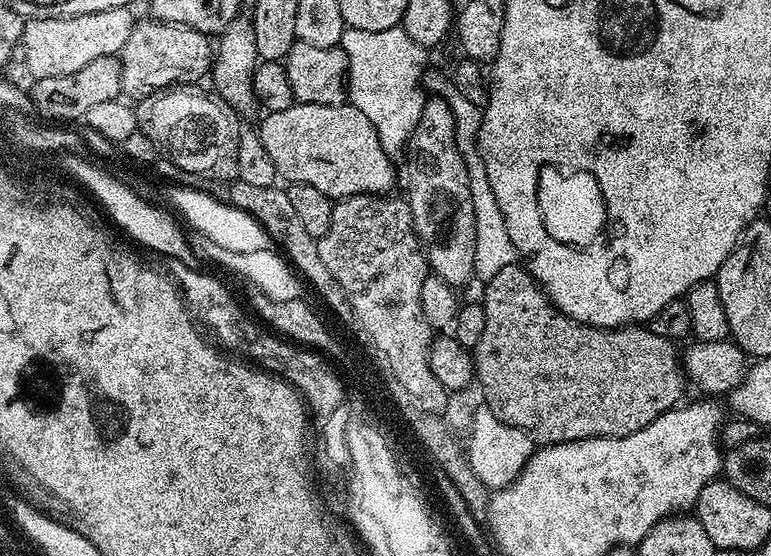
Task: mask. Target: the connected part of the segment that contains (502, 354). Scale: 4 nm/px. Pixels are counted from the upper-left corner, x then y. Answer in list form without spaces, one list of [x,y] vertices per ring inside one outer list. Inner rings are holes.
[[[519,263],[502,266],[502,270],[498,270],[498,274],[494,274],[494,278],[486,281],[483,288],[484,297],[482,297],[482,303],[486,310],[486,327],[484,327],[482,339],[478,342],[476,349],[474,349],[475,383],[478,388],[480,384],[481,390],[484,391],[483,403],[487,408],[502,422],[527,432],[537,445],[565,444],[575,440],[598,438],[599,436],[634,434],[638,430],[650,426],[650,422],[654,422],[654,418],[658,418],[662,413],[677,407],[685,399],[683,396],[684,388],[686,389],[686,377],[682,367],[682,356],[678,351],[677,345],[671,340],[654,334],[647,326],[595,328],[589,324],[579,324],[576,320],[571,320],[566,314],[559,312],[548,301],[548,295],[540,289],[540,285],[536,283],[535,278],[528,273],[527,267],[521,266]]]

